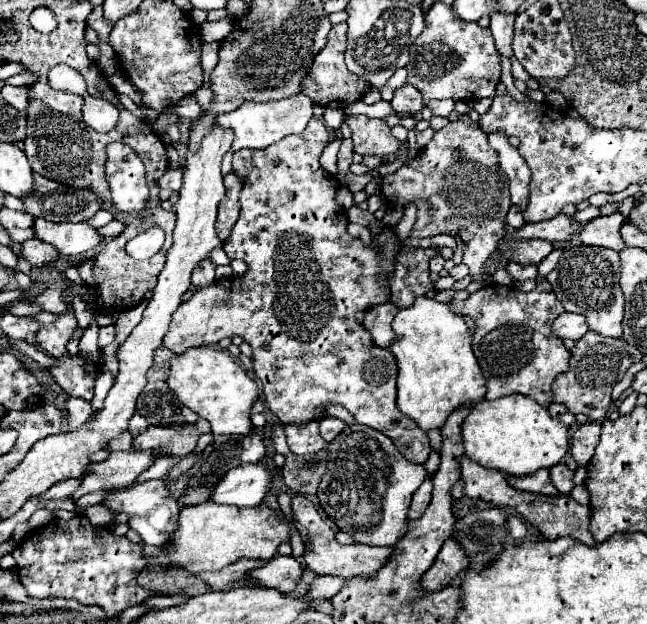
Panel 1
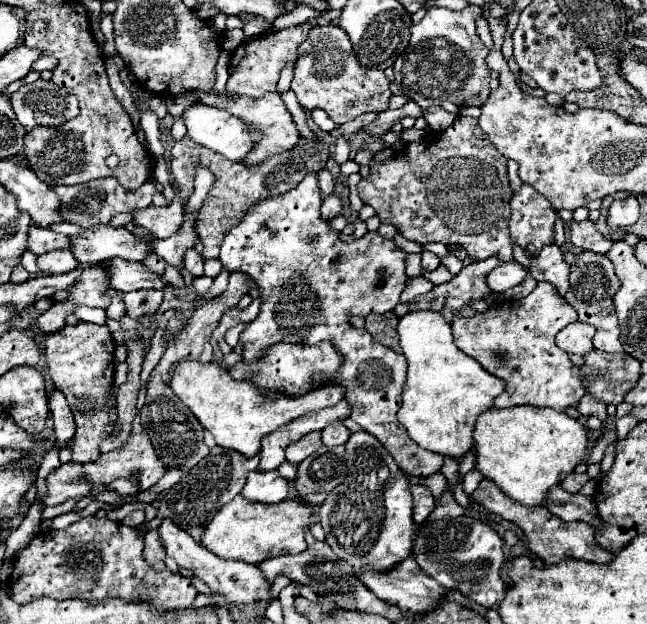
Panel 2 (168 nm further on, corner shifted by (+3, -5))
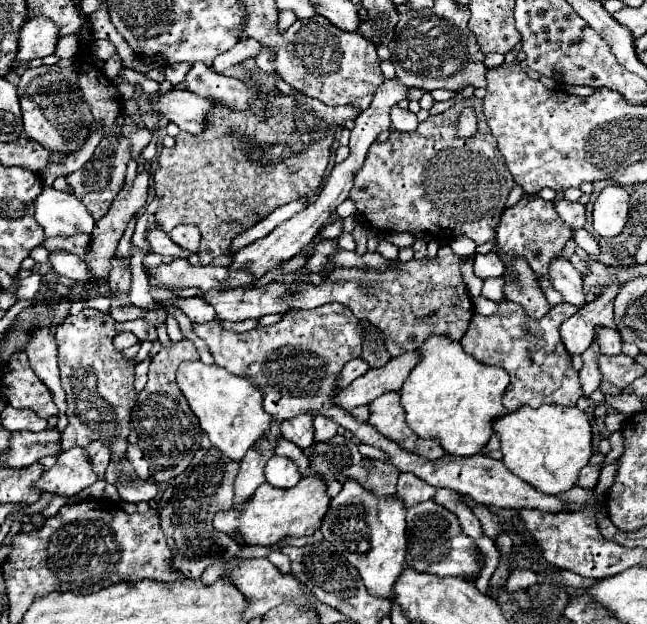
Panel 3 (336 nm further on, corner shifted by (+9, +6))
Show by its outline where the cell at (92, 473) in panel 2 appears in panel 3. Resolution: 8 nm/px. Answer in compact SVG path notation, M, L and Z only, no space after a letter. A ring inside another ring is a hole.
M77 446L67 452L61 452L57 464L53 468L49 468L37 480L35 488L41 492L73 496L73 494L81 492L83 488L95 484L95 480L97 480L97 474L87 456L87 450Z

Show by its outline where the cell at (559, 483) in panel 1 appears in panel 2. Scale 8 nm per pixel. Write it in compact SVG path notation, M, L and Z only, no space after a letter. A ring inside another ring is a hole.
M571 473L571 475L567 475L567 479L563 479L561 487L563 487L565 491L569 491L569 493L579 493L581 487L583 487L587 481L591 481L591 477L589 477L587 473L585 473L585 475Z

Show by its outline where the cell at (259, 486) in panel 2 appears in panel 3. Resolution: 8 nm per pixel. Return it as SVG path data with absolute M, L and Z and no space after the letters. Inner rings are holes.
M273 456L265 468L265 478L271 486L291 488L301 480L301 474L299 474L295 462L291 462L289 458Z

